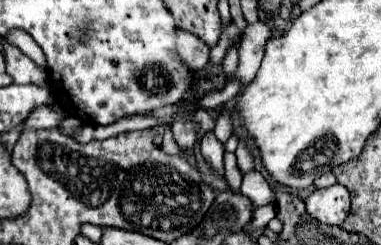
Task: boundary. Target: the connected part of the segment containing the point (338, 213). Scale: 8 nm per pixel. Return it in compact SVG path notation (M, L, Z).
M344 185L316 189L306 197L306 211L326 225L340 225L350 211L350 193Z

